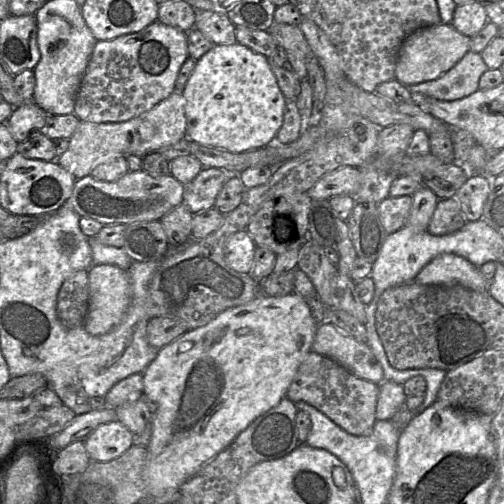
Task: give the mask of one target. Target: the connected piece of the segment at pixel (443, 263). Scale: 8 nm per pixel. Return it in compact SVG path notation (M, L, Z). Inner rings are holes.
M441 254L425 265L414 279L420 284L459 284L478 292L487 292L489 282L480 268L456 254Z

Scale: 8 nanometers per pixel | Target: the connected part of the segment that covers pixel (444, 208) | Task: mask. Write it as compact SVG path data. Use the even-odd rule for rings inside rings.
M453 197L443 198L437 202L427 231L433 235L446 235L460 230L466 222L458 202Z

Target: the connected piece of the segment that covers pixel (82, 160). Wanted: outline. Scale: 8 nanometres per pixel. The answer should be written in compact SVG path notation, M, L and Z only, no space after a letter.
M173 91L150 110L123 122L94 123L80 121L69 138L68 149L57 163L75 179L90 174L92 167L106 153L119 152L124 155L143 157L160 148L177 143L186 136L185 98L183 93Z

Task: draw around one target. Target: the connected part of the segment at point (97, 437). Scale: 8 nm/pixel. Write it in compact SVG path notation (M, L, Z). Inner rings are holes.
M120 421L99 425L84 441L91 461L109 462L120 457L133 444L134 435Z

